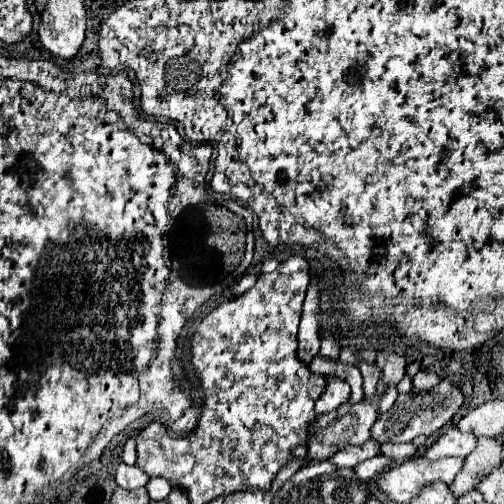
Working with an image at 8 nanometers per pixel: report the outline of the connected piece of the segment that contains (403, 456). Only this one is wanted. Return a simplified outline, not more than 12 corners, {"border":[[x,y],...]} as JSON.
{"border":[[381,444],[381,454],[391,456],[395,462],[415,456],[417,446]]}

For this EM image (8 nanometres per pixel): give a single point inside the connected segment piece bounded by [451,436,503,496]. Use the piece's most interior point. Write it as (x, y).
(488, 454)

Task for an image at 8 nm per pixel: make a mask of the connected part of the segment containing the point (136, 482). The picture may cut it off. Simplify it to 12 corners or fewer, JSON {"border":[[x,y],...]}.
{"border":[[119,464],[117,484],[125,490],[137,490],[149,476],[137,466]]}

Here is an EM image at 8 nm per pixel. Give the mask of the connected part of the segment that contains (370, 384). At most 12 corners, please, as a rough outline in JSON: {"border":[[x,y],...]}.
{"border":[[359,362],[365,398],[373,398],[381,368],[373,362]]}

